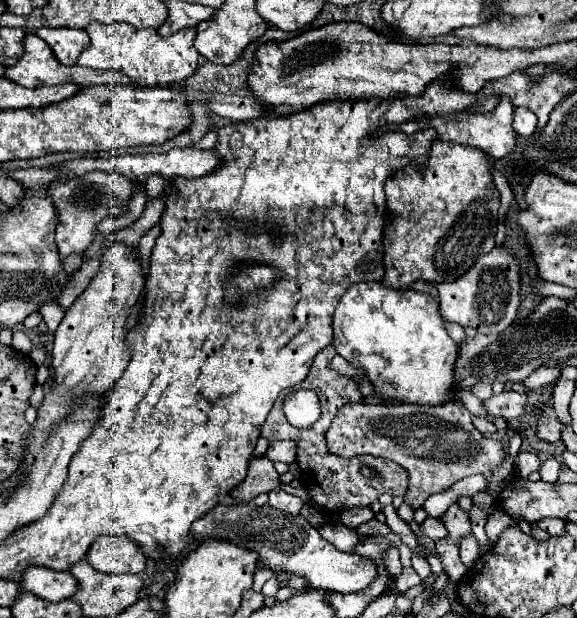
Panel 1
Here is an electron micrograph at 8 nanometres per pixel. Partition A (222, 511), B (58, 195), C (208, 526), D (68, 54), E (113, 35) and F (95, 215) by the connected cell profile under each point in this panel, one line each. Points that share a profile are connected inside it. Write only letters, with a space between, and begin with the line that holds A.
A C
B F
D
E

